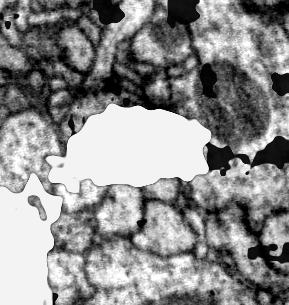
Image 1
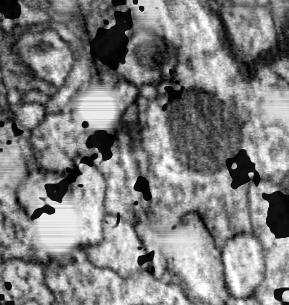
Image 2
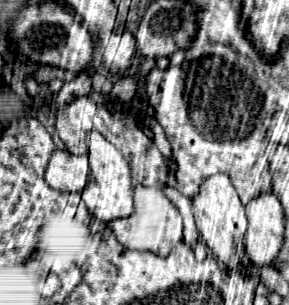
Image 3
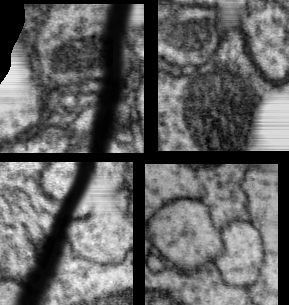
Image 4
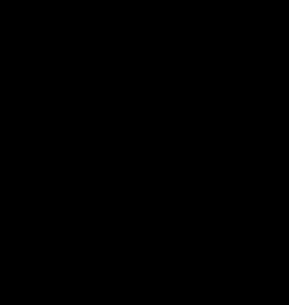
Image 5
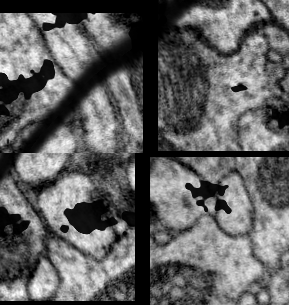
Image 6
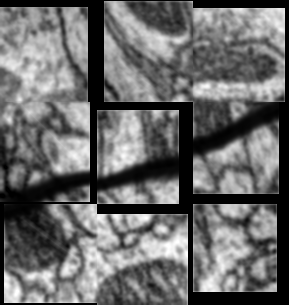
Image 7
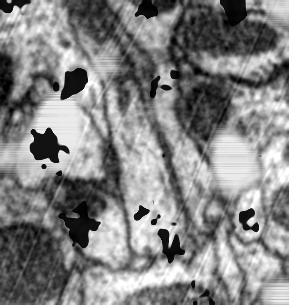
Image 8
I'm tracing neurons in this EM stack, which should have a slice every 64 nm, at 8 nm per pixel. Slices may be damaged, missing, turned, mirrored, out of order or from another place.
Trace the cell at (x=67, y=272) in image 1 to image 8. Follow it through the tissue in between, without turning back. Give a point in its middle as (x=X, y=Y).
(x=72, y=300)

